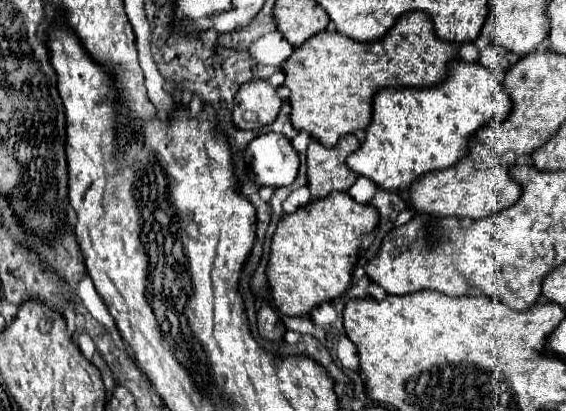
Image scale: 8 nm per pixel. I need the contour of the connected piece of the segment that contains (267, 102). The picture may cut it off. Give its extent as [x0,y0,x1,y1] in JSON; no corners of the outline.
[233,81,283,129]

